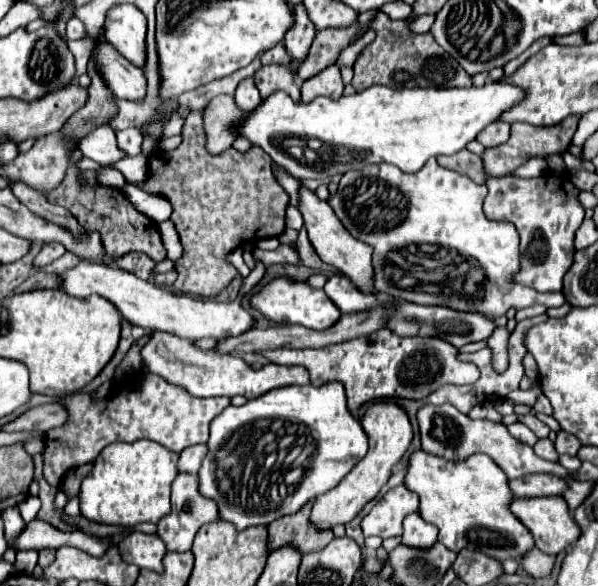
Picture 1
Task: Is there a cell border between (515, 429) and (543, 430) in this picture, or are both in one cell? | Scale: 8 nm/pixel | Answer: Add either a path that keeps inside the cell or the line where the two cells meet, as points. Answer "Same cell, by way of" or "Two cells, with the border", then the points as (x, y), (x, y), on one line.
Two cells, with the border (519, 421), (521, 421), (523, 424), (526, 424), (538, 436), (538, 439)

